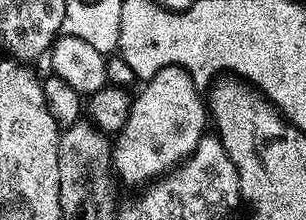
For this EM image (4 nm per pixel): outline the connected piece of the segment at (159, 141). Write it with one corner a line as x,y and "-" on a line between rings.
177,65
166,67
162,71
155,73
155,75
148,81
143,82
142,88
144,88
144,90
142,90
140,94
135,94
135,96
132,97
130,115
126,119
124,126
120,128
120,132
115,134
114,144
112,146
112,164
114,166
115,176
119,178
119,180
121,177
121,179
128,185
140,185
143,181
146,181
145,183
152,183
171,173
173,169
179,166
180,162
188,159
189,155
196,149
196,145
199,143
201,137
205,136
206,133
206,129
204,129
204,117
206,121
206,101
205,98
204,101
200,98
201,90
197,87
194,83
194,79
186,72
185,69
178,67

